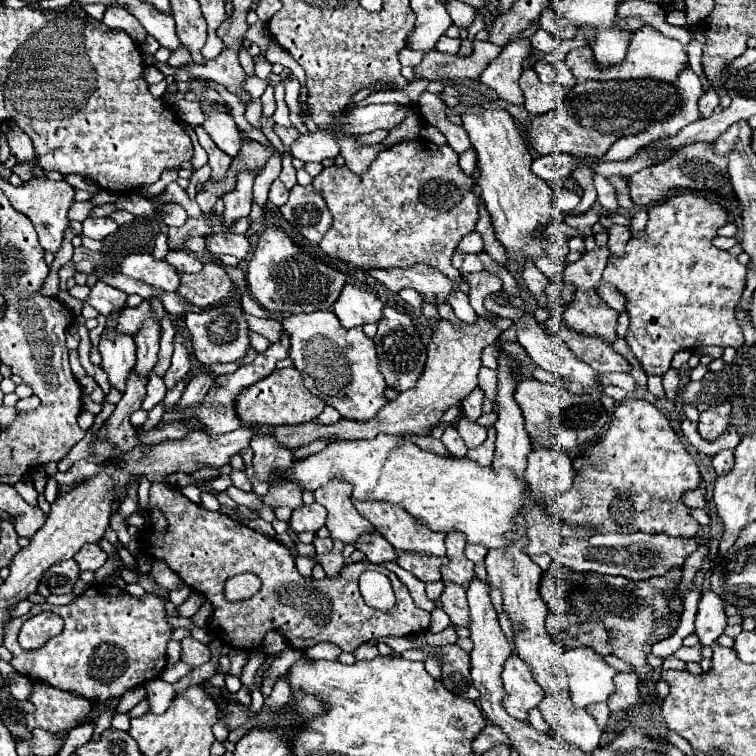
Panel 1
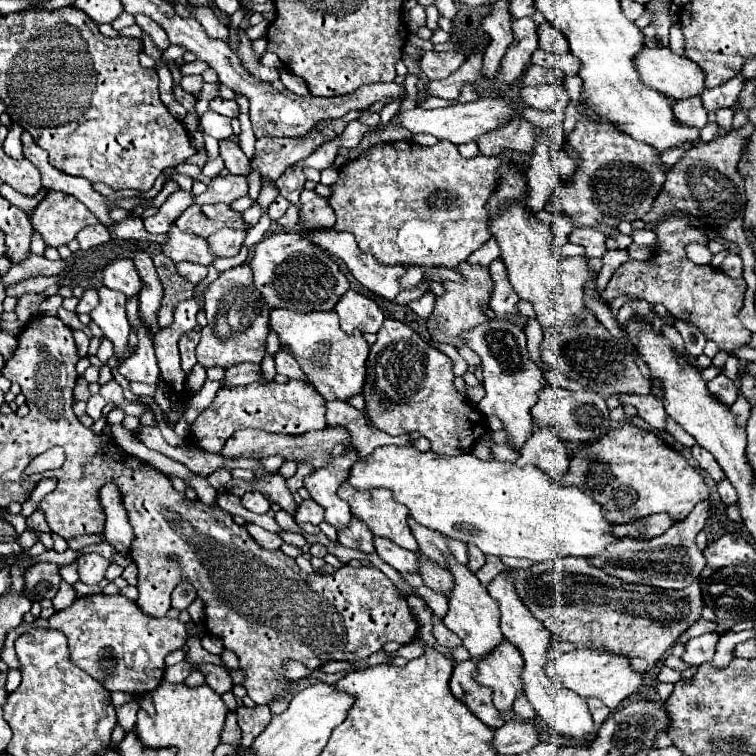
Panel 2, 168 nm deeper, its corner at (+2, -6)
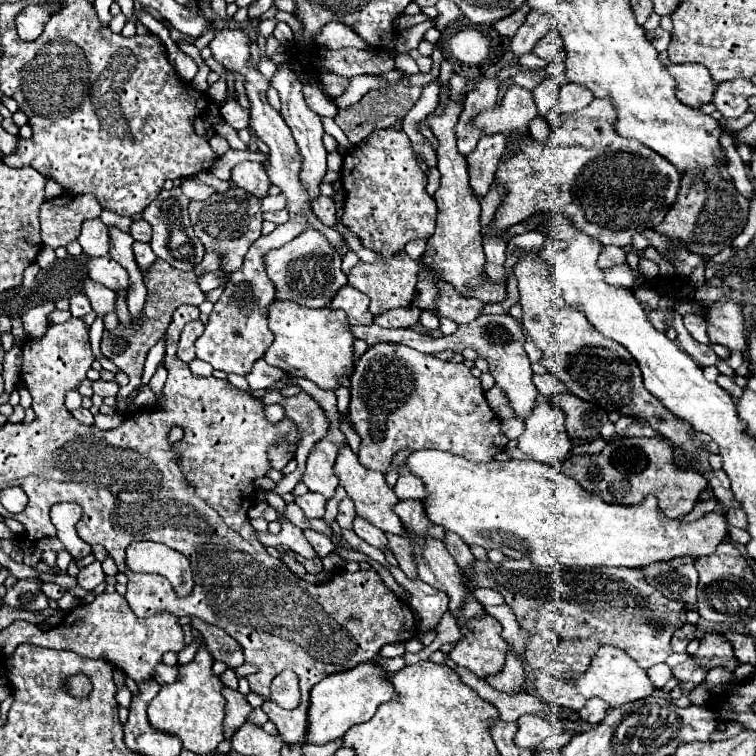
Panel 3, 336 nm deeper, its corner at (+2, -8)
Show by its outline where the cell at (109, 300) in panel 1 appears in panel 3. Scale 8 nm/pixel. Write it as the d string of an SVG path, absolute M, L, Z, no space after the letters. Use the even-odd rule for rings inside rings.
M86 295L70 297L70 313L74 317L84 317L86 313L90 313L90 301L86 299Z

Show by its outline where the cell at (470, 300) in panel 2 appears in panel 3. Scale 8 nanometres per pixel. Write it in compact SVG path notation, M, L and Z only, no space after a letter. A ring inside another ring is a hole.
M448 101L448 107L442 115L430 117L428 123L438 137L438 171L440 171L440 187L434 193L434 201L438 203L438 223L436 231L430 237L430 243L426 243L424 263L432 267L432 271L442 279L444 283L450 283L458 295L468 295L470 281L480 277L484 273L486 255L482 251L482 235L480 235L480 201L476 199L470 183L468 183L468 163L466 157L458 153L456 149L456 123L460 117L462 105Z

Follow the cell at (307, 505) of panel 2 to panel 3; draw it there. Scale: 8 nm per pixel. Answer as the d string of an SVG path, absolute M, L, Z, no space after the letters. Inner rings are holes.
M306 493L304 497L296 497L296 505L306 513L310 519L322 519L326 499L318 493Z

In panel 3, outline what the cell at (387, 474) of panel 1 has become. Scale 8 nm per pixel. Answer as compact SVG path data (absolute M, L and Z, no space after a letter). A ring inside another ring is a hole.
M438 449L414 451L408 457L408 469L426 487L426 497L422 499L426 515L436 525L446 531L454 531L464 543L480 545L488 549L500 549L512 559L530 559L538 567L642 567L654 561L674 559L682 555L702 557L714 553L718 543L728 535L724 511L712 511L694 523L678 523L662 515L652 495L648 495L640 505L612 505L602 497L592 495L578 487L574 479L562 475L550 465L536 461L490 461L490 463L470 463L464 457L450 455Z

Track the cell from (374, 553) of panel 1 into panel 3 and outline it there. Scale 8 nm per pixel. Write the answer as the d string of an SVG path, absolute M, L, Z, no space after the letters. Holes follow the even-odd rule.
M348 497L342 499L340 505L338 505L338 517L336 517L336 523L340 525L340 529L352 529L354 517L356 517L354 503L352 503Z

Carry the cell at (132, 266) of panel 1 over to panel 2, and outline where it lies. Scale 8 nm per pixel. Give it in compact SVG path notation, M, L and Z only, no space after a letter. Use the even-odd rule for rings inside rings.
M116 259L102 271L102 283L108 289L122 291L126 297L136 295L142 287L142 281L138 277L138 271L134 269L134 263L130 259Z

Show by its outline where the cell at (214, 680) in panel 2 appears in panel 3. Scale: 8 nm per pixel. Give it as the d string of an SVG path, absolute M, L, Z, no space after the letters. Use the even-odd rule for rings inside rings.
M222 687L222 697L226 699L226 719L224 719L226 731L224 731L224 737L228 739L246 721L252 707L248 705L248 701L238 691L234 691L230 687Z

